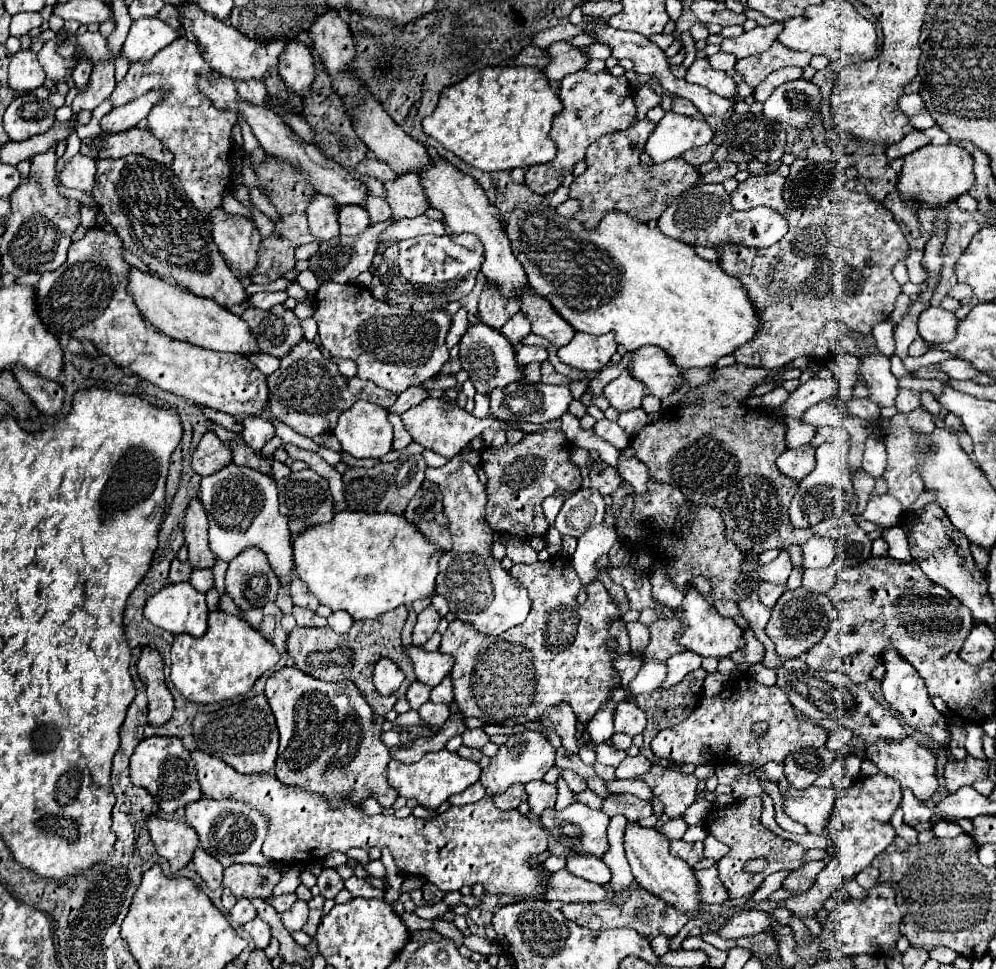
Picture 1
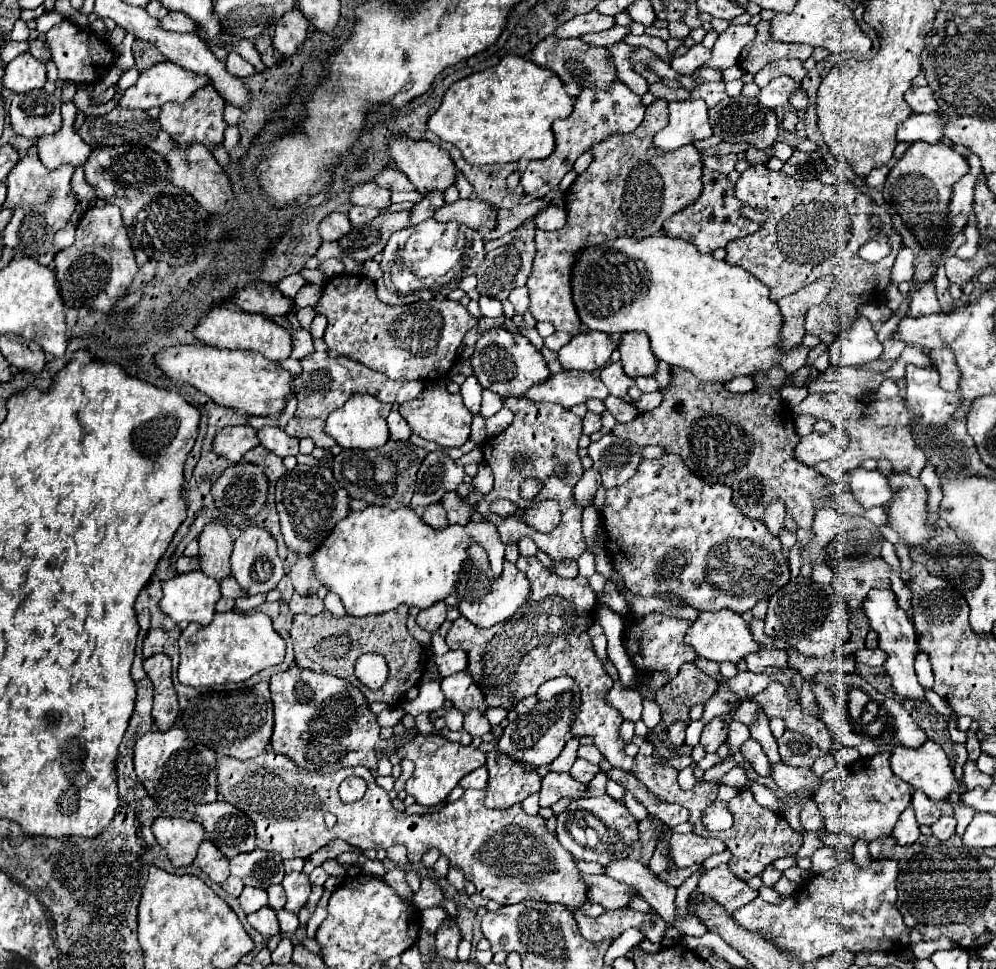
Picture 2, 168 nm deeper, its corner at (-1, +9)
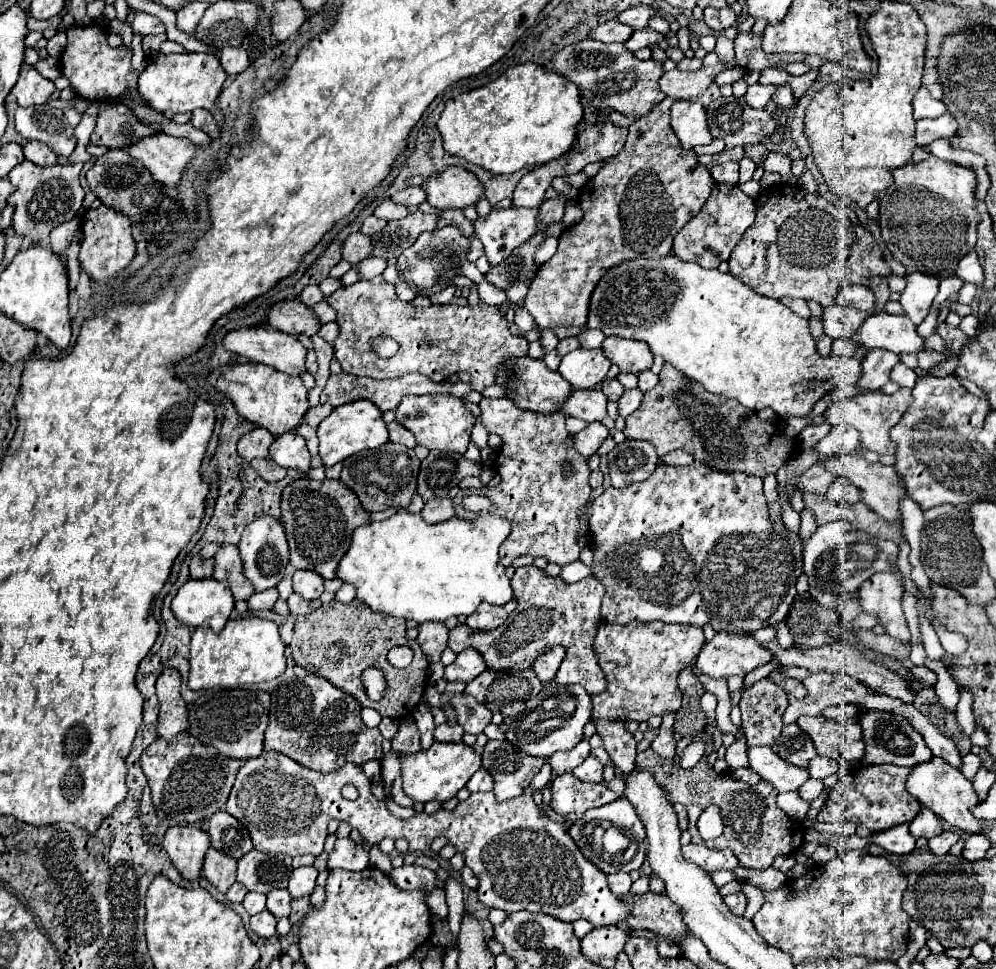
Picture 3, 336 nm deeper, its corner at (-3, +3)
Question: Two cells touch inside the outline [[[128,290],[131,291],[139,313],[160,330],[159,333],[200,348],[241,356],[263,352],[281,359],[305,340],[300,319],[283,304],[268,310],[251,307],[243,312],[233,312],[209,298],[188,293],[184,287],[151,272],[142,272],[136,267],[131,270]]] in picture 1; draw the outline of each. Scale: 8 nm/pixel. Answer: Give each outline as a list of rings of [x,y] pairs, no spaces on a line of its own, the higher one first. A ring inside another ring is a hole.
[[[133,267],[128,279],[128,290],[139,313],[148,319],[152,326],[174,340],[189,342],[193,346],[200,346],[216,352],[241,354],[241,356],[259,354],[262,351],[251,327],[243,320],[240,312],[233,312],[219,306],[209,298],[201,298],[188,293],[176,283],[162,279],[151,272],[145,272]]]
[[[283,304],[268,310],[247,308],[240,315],[251,327],[260,350],[269,356],[284,358],[294,346],[305,340],[300,319]]]

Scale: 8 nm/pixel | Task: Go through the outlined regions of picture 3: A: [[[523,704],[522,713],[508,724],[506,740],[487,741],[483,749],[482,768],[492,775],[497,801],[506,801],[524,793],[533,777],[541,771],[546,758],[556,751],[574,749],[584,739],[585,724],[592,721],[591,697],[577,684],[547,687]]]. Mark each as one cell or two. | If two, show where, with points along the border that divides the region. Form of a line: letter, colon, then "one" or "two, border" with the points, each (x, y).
A: two, border (506, 740), (523, 753), (545, 758)

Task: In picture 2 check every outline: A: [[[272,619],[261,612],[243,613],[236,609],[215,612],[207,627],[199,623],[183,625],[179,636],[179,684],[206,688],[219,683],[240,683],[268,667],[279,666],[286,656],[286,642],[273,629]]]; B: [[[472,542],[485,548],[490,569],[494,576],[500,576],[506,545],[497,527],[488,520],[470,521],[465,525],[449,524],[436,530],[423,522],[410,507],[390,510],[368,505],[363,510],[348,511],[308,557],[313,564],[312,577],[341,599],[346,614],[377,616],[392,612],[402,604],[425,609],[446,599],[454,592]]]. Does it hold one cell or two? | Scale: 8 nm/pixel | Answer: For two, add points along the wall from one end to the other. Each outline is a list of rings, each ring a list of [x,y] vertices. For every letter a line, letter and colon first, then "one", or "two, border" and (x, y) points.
A: one
B: one

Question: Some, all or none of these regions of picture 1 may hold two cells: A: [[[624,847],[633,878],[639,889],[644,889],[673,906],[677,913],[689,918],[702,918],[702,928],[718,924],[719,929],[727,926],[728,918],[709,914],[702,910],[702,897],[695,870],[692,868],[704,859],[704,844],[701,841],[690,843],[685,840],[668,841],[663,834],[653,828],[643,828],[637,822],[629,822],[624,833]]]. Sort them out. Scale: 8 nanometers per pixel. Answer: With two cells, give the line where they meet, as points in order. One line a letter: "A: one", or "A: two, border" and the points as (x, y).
A: two, border (669, 841), (669, 851), (676, 857), (683, 859), (691, 867)

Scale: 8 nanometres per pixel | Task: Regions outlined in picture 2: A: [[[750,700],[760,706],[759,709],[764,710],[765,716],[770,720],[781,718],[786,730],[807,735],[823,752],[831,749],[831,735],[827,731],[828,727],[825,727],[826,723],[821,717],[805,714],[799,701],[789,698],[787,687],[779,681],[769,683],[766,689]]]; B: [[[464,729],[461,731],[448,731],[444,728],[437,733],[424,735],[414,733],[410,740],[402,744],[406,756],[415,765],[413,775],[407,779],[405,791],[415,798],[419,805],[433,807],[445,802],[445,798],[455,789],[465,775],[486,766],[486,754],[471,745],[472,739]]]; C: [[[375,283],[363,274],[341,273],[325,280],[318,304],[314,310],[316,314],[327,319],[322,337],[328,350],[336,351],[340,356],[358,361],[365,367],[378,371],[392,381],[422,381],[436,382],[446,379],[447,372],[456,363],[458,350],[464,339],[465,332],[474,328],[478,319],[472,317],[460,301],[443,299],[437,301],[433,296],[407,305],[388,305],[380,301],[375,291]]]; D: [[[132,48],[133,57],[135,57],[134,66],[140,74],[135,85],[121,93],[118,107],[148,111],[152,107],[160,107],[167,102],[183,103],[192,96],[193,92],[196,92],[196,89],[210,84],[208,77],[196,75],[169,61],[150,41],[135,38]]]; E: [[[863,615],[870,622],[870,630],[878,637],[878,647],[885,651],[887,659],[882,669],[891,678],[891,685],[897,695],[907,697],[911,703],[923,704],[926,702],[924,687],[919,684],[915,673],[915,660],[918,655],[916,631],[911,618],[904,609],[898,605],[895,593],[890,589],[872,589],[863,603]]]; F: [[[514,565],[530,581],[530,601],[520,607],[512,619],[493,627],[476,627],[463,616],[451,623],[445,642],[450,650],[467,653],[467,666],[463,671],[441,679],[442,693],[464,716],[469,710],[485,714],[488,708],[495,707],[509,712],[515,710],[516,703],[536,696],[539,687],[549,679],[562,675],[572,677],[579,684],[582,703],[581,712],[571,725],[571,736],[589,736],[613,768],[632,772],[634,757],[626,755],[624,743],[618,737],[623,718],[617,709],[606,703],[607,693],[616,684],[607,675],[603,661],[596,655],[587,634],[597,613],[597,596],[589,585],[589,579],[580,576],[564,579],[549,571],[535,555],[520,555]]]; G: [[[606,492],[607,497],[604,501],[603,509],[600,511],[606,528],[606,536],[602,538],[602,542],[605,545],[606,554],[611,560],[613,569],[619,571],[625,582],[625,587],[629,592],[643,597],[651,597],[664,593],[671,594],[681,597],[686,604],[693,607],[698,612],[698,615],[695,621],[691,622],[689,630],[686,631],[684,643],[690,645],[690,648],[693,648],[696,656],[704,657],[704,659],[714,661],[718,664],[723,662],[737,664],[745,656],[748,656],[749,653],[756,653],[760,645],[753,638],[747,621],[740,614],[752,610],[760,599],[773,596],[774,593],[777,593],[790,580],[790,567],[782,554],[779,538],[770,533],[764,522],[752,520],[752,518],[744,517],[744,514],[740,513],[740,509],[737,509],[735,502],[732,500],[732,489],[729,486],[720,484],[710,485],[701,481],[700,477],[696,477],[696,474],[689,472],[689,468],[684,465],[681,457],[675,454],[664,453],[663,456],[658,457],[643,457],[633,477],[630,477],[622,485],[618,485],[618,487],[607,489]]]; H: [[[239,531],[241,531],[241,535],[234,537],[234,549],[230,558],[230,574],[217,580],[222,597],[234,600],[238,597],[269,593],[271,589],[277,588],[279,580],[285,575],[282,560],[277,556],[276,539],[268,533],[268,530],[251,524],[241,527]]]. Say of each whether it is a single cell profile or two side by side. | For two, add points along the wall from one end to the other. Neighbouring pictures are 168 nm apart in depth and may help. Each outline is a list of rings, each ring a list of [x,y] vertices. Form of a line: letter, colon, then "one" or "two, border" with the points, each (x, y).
A: one
B: two, border (437, 733), (440, 733), (448, 740), (470, 745)
C: one
D: two, border (168, 60), (157, 62), (140, 72)
E: one
F: two, border (464, 669), (480, 689), (483, 701), (488, 707)
G: two, border (698, 612), (702, 609), (712, 611), (730, 608), (740, 613)
H: two, border (231, 574), (245, 591), (246, 595)

